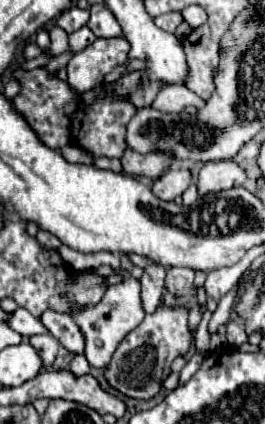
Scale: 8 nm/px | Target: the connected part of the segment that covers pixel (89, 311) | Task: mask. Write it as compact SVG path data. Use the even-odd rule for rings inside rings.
M129 277L127 281L123 281L119 285L111 285L97 305L79 307L73 313L73 319L85 335L89 365L105 369L109 365L115 349L123 341L123 337L127 333L131 333L143 321L143 317L145 317L145 311L143 311L143 305L139 303L139 281L133 277Z

